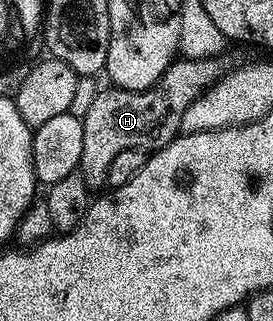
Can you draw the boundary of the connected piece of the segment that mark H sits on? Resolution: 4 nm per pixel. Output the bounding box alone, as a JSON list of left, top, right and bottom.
[78,55,232,190]

